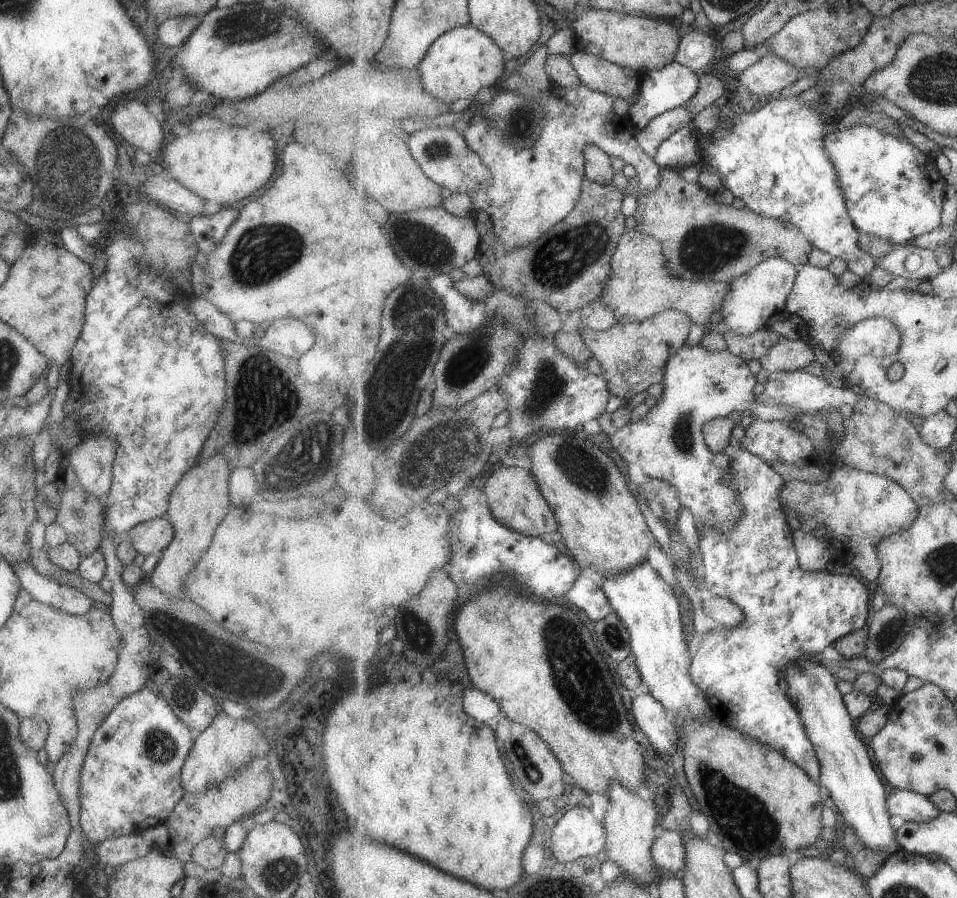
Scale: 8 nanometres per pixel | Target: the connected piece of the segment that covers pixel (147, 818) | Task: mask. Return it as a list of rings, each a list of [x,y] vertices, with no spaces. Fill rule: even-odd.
[[[149,679],[143,688],[120,700],[95,730],[79,772],[79,826],[92,846],[107,838],[140,833],[166,822],[183,794],[181,767],[193,746],[195,733],[171,712],[157,686]]]

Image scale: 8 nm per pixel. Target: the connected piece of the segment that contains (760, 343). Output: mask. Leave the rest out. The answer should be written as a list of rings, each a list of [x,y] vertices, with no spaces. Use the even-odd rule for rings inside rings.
[[[770,327],[760,329],[747,336],[726,331],[724,336],[727,340],[728,350],[747,362],[749,360],[760,361],[769,354],[773,345],[783,340],[783,336],[770,329]]]

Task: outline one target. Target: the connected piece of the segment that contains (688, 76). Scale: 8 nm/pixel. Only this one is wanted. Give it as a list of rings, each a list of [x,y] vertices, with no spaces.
[[[673,60],[661,70],[649,70],[641,75],[640,91],[635,97],[630,110],[631,123],[640,132],[647,128],[647,124],[657,116],[687,104],[699,90],[700,75],[683,66],[681,62]]]

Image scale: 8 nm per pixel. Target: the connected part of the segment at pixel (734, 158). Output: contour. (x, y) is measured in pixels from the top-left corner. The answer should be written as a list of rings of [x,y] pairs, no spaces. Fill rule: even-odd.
[[[801,96],[768,99],[758,104],[750,113],[733,116],[729,124],[729,132],[723,138],[713,138],[713,135],[703,134],[697,130],[694,122],[689,123],[675,134],[671,134],[667,140],[663,140],[652,160],[659,168],[673,168],[673,170],[687,168],[691,164],[699,164],[702,169],[705,166],[717,168],[723,176],[723,187],[735,198],[744,201],[748,208],[765,218],[791,222],[807,236],[807,240],[815,248],[821,248],[833,257],[846,258],[852,273],[867,278],[873,270],[875,260],[860,248],[859,242],[863,233],[855,226],[849,214],[845,192],[839,182],[838,170],[835,170],[825,150],[826,115],[818,105],[803,100]]]

